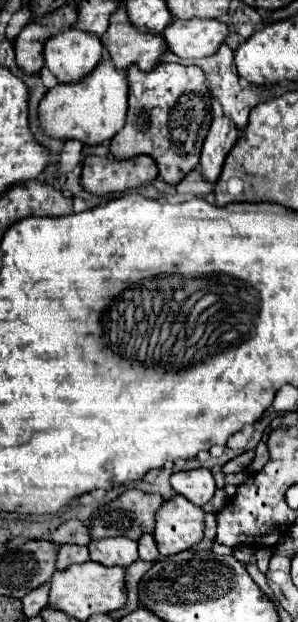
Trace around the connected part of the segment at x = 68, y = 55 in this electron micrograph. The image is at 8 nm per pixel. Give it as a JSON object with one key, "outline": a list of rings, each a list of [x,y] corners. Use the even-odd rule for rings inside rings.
{"outline":[[[62,31],[46,41],[44,61],[60,83],[78,83],[102,61],[102,41],[86,31]]]}

